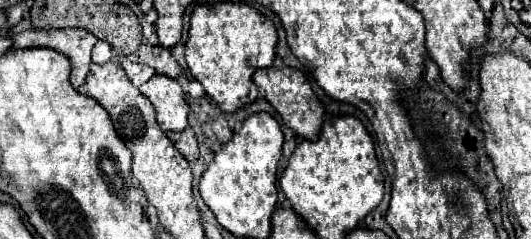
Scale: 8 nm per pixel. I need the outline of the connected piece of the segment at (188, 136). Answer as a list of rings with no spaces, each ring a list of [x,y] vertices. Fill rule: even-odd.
[[[186,127],[184,131],[176,133],[176,131],[170,131],[166,133],[168,139],[172,141],[172,145],[176,147],[176,151],[182,153],[182,157],[188,161],[188,163],[194,163],[198,159],[198,143],[196,143],[196,137],[194,137],[194,131],[192,127]]]

